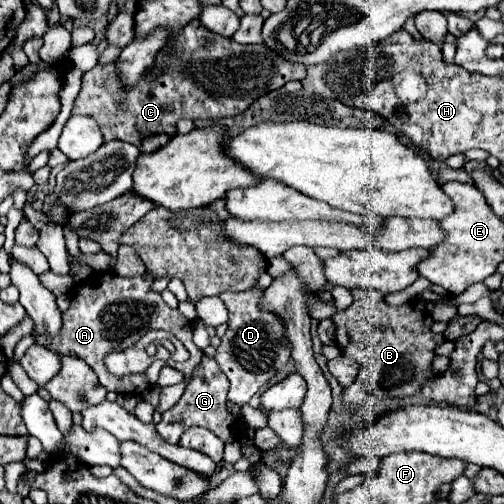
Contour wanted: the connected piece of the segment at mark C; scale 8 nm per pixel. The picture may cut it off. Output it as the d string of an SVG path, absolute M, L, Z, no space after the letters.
M198 18L188 22L184 32L180 32L178 44L184 48L184 54L174 58L170 68L158 78L142 78L136 88L124 92L122 102L116 102L122 92L116 66L94 66L82 76L82 90L76 98L72 114L88 114L96 118L106 142L120 138L136 144L140 152L152 152L176 136L176 122L180 118L206 120L208 114L202 102L208 96L218 98L226 106L228 116L236 116L242 114L256 98L282 88L288 80L306 78L306 66L288 64L264 44L242 46L232 38L208 32Z

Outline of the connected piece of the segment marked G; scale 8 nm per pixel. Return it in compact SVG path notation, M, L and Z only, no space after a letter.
M204 356L202 358L202 364L204 364L204 372L194 378L182 398L178 400L178 404L174 404L170 410L166 410L162 414L162 420L156 424L156 430L158 434L162 436L162 440L166 440L168 444L176 444L182 436L184 430L188 430L190 426L204 426L212 432L216 432L222 440L230 440L232 436L236 436L236 424L234 424L234 418L226 412L226 394L228 394L228 378L224 376L224 372L220 370L220 366L216 364L214 358L208 358Z

